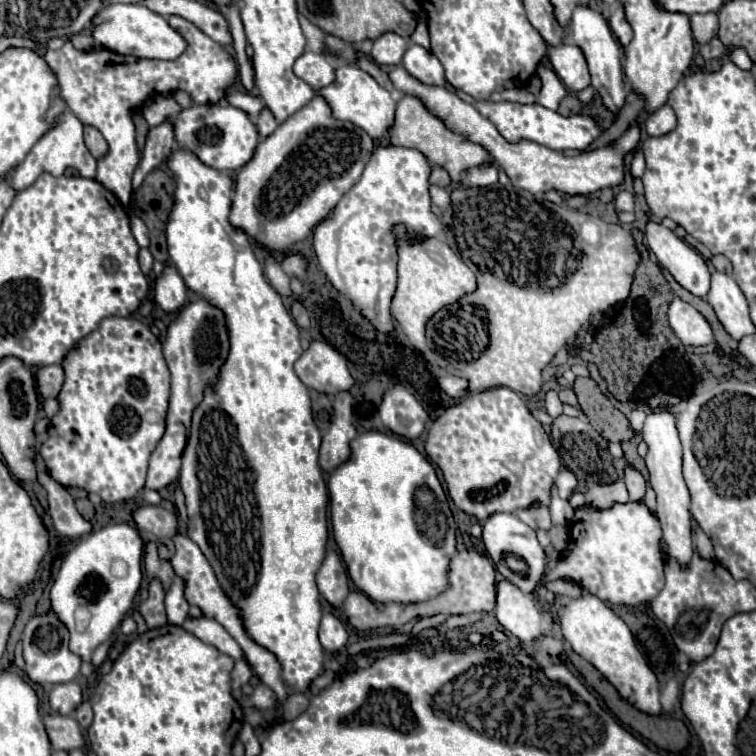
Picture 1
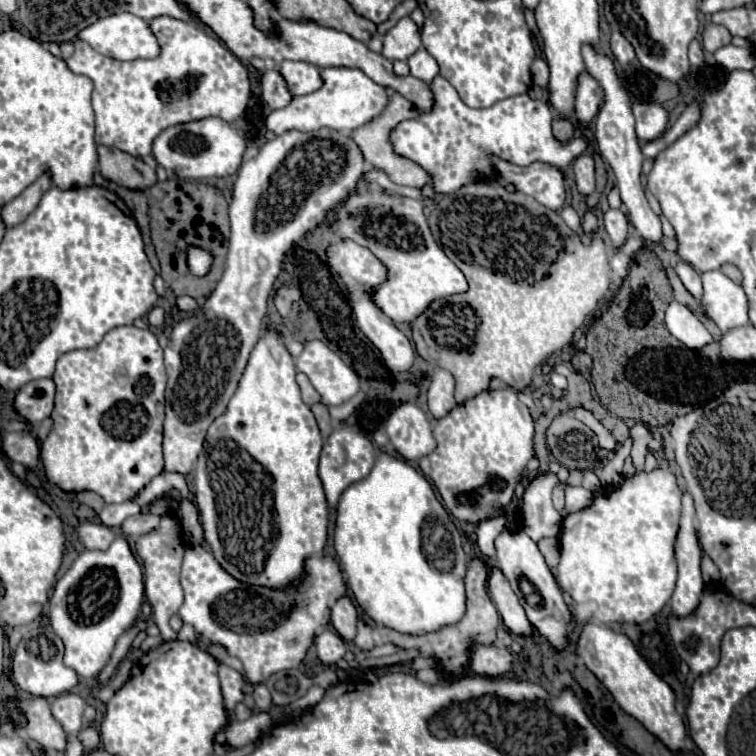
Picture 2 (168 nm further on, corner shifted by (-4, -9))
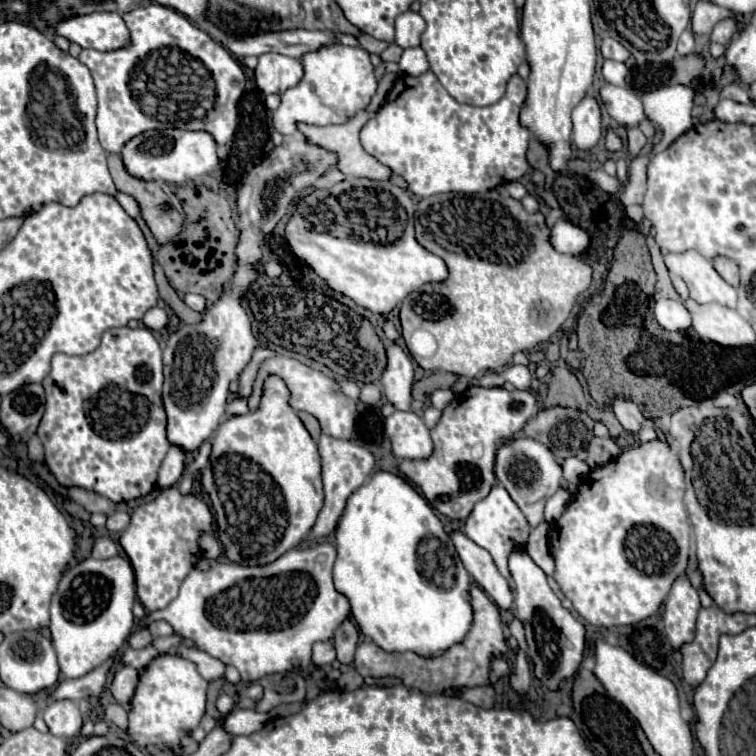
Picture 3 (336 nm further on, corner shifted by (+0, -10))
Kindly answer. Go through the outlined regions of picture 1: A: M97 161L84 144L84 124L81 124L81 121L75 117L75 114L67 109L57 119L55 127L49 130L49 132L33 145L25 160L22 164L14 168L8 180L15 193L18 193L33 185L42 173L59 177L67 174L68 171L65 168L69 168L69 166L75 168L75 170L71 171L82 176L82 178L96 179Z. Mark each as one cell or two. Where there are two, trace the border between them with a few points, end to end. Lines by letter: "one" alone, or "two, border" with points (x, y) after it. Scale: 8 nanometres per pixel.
A: one

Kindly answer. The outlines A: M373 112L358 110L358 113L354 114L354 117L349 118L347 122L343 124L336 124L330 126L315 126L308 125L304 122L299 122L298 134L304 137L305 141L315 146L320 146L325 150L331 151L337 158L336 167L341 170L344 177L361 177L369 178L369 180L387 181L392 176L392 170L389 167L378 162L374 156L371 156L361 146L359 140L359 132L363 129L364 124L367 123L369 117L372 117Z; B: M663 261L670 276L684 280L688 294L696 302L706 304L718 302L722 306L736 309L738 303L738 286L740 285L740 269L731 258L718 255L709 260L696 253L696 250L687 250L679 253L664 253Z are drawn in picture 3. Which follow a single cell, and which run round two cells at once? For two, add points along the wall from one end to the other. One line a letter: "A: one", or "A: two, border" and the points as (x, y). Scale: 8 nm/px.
A: one
B: two, border (712, 260), (712, 266), (717, 272), (737, 289)

